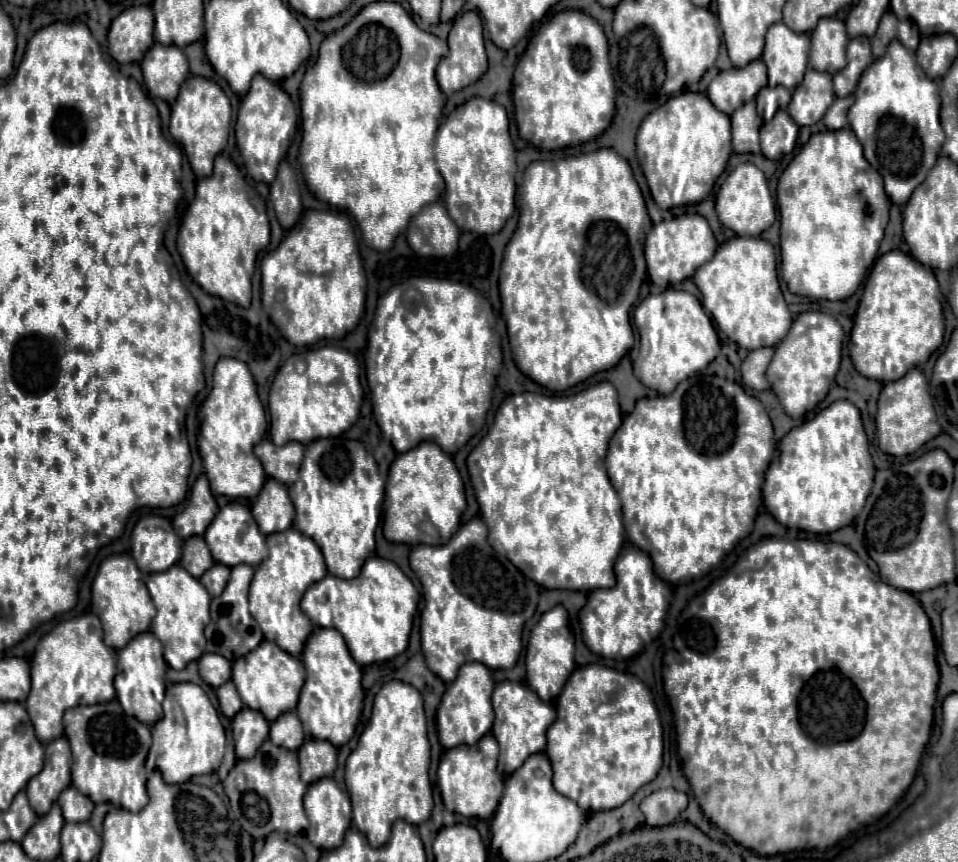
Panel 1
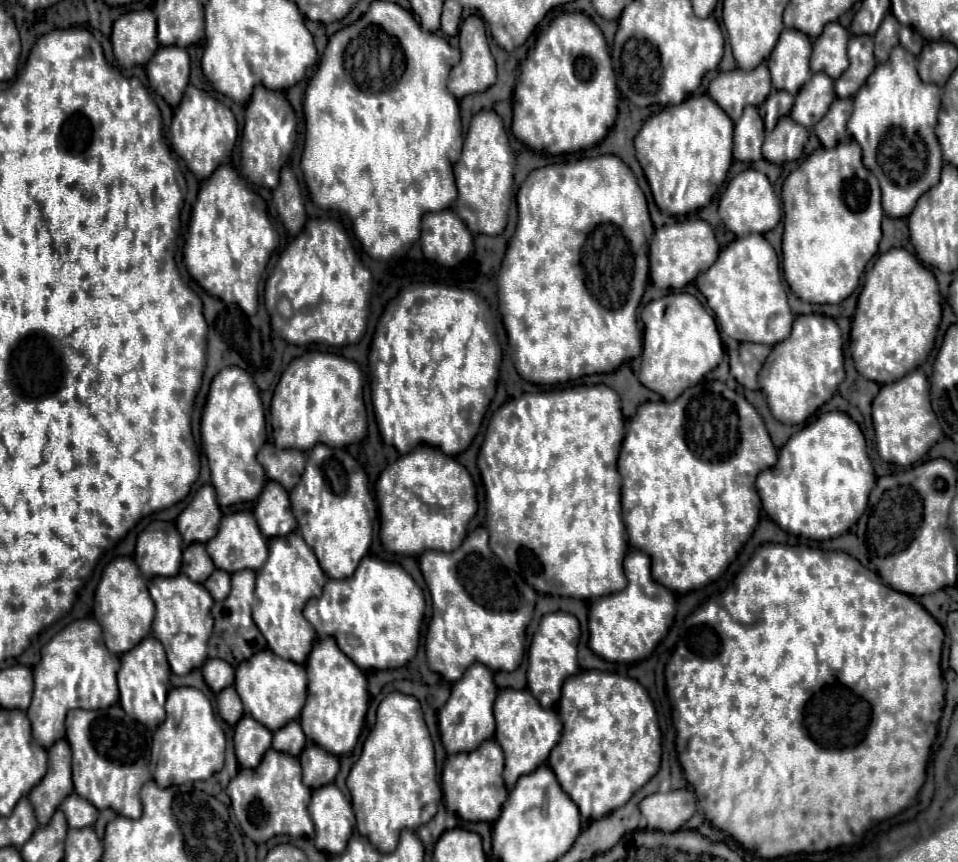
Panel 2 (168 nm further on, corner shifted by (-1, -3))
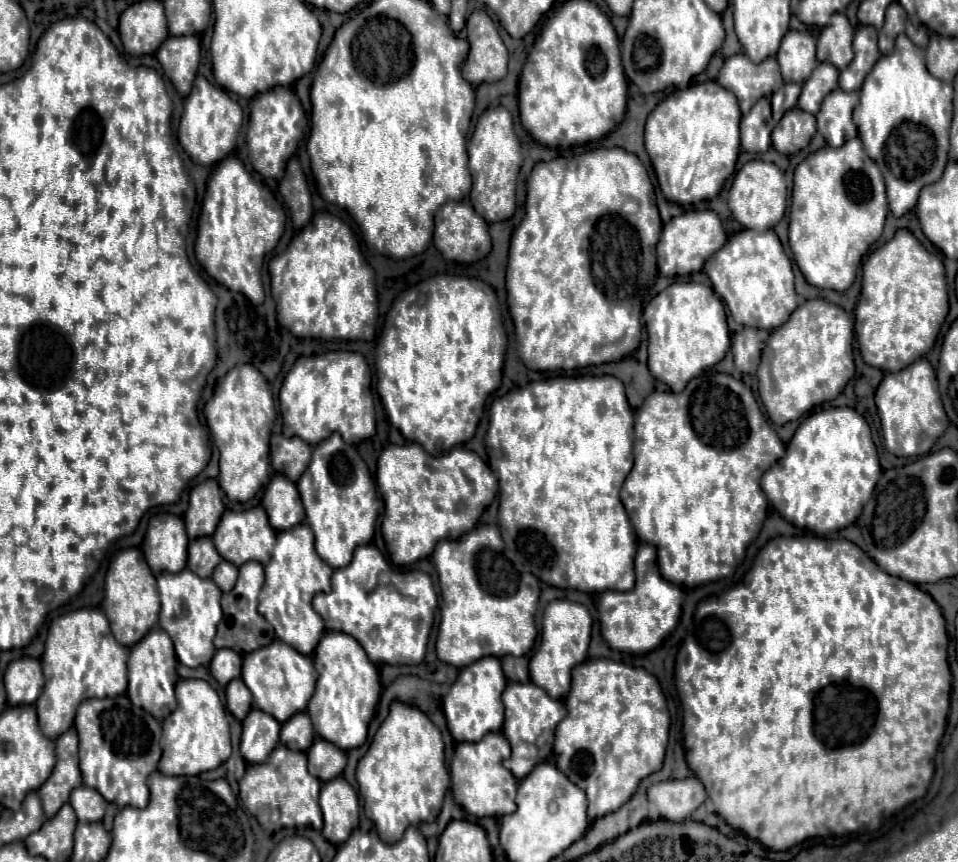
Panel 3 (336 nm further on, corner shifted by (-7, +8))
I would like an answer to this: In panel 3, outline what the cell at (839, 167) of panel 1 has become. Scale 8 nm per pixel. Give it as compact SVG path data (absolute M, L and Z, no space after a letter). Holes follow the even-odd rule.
M859 138L843 146L825 146L809 154L793 176L789 210L789 246L805 280L817 288L845 292L863 254L879 240L887 216L887 192L881 170L863 152Z

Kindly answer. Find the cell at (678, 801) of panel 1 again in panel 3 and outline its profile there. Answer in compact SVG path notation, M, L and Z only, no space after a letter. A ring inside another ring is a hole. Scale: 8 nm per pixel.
M689 776L683 780L657 782L657 784L649 786L647 796L649 796L649 802L657 808L661 818L671 820L671 822L683 822L687 816L691 816L691 812L695 812L705 802L705 788L697 776Z

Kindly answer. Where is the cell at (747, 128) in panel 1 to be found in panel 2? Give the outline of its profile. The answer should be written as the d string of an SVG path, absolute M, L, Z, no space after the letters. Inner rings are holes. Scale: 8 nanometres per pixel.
M745 107L743 117L735 123L735 149L733 157L737 161L759 161L763 145L763 119L757 107Z

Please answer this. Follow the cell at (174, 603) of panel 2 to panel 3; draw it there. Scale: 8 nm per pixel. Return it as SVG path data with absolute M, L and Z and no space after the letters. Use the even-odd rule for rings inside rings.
M183 568L175 574L161 572L157 576L157 586L161 596L159 624L171 636L179 662L189 668L209 666L209 660L215 652L215 628L221 620L221 590L217 584L213 584L211 578L199 578L189 568Z

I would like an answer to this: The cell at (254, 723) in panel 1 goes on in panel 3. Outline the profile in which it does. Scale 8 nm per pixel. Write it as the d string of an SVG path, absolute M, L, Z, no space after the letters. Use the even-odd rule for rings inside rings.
M253 708L249 716L243 720L243 736L241 736L241 756L249 764L261 764L269 758L275 744L279 742L281 724L273 720L273 716Z

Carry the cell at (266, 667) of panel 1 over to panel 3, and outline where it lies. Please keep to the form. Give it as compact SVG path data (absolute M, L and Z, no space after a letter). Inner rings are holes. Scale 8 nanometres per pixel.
M273 640L273 644L267 644L265 648L259 648L257 652L251 652L243 660L243 674L247 688L253 694L253 702L263 712L269 712L275 720L285 722L297 712L305 712L307 702L313 694L313 684L317 680L313 660L311 656L301 656L295 648L281 640Z

